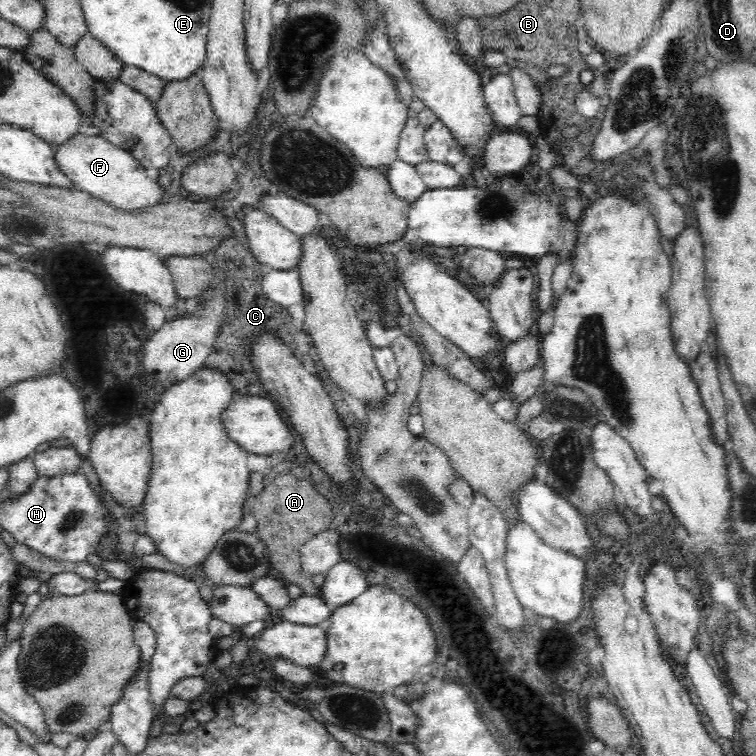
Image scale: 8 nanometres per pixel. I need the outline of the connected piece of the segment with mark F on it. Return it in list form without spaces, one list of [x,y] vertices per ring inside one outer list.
[[[76,133],[55,150],[58,167],[74,181],[76,188],[122,210],[156,208],[173,201],[166,196],[166,188],[162,188],[158,181],[148,178],[144,165],[140,164],[136,157],[100,135],[89,136]]]

